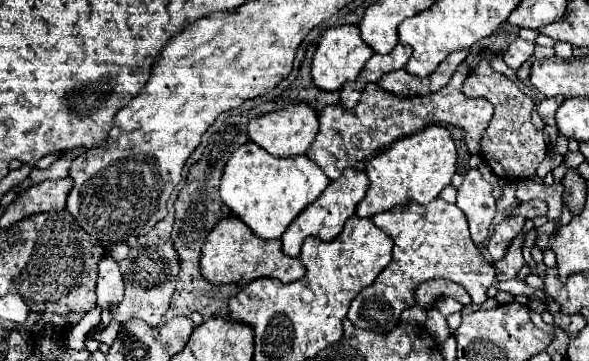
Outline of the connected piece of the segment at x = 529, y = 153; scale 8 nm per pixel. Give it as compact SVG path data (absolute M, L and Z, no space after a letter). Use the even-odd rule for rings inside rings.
M493 53L491 57L485 57L463 83L463 93L467 97L485 97L495 107L493 119L489 121L489 127L483 133L481 157L499 179L505 179L505 181L531 179L535 175L537 165L547 157L549 147L545 143L543 131L535 129L531 123L533 99L527 97L507 75L497 73L491 67L491 59L495 57L501 57L501 55Z

